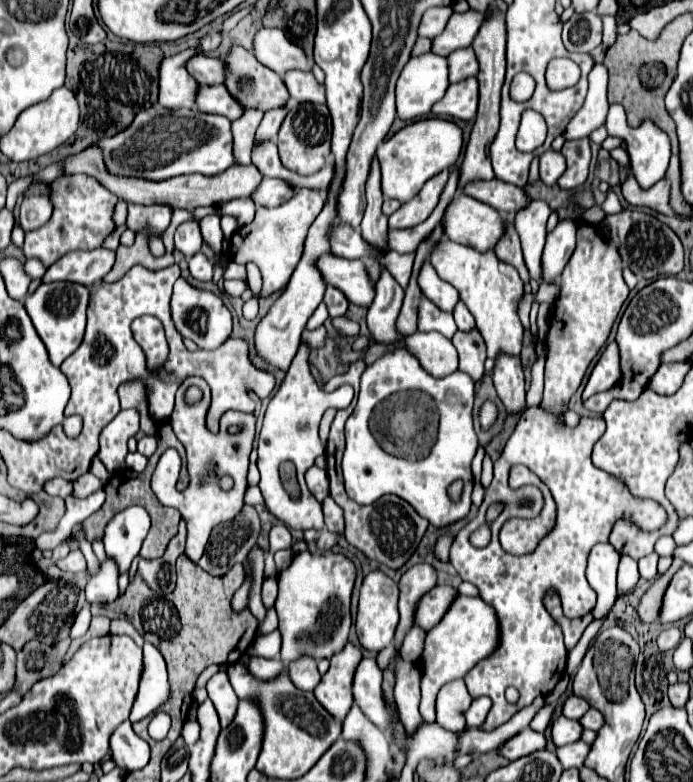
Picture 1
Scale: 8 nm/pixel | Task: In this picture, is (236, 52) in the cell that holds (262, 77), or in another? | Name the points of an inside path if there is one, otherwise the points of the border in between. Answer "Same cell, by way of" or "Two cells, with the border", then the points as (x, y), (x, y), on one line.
Same cell, by way of (247, 66)

